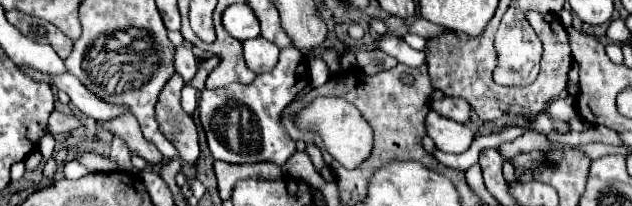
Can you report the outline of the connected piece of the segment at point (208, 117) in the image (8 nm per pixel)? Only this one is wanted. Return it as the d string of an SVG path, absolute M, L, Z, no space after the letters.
M287 47L281 51L273 71L257 75L255 81L249 85L231 83L229 87L219 89L205 87L199 99L199 119L213 159L225 163L273 161L277 165L283 165L295 153L295 141L283 127L279 113L283 113L287 105L297 99L297 95L307 87L307 83L307 61L301 59L295 49Z

